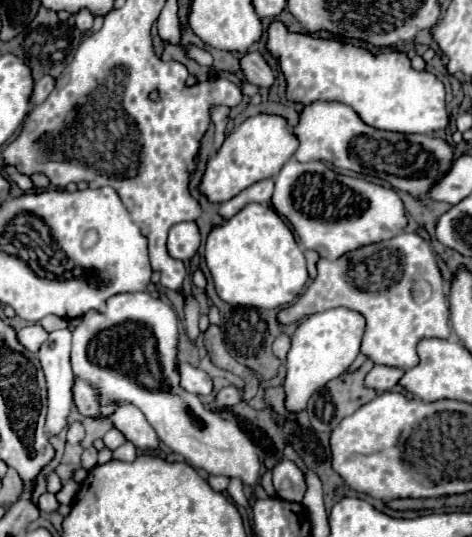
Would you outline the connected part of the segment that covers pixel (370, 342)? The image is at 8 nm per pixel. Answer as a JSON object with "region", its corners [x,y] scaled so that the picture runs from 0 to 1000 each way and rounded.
{"region":[[[845,434],[833,445],[739,467],[739,475],[722,475],[722,482],[710,486],[676,482],[663,527],[621,568],[591,579],[587,598],[595,605],[617,605],[650,587],[706,572],[735,572],[773,590],[778,605],[765,635],[765,657],[803,680],[862,691],[888,676],[879,654],[888,631],[947,631],[956,624],[939,516],[913,456],[883,434]]]}

